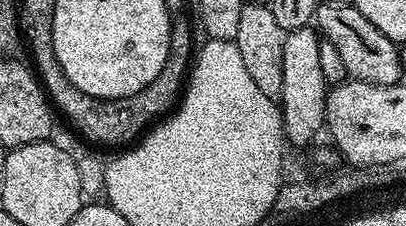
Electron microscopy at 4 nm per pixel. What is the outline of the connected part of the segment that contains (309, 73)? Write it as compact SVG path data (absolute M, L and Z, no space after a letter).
M309 26L285 34L279 107L283 131L292 147L293 144L297 148L307 147L312 142L313 135L325 128L325 107L329 88L323 78L323 62L319 54L321 41L322 37Z

